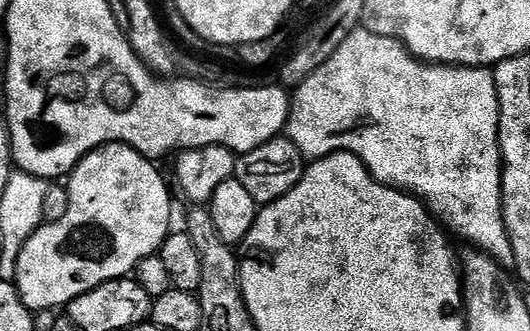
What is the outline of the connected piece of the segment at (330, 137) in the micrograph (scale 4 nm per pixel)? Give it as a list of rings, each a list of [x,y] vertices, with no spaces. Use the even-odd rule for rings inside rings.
[[[360,26],[341,42],[337,54],[321,70],[309,74],[294,89],[285,136],[311,162],[335,152],[353,154],[373,179],[418,197],[430,213],[447,208],[446,227],[476,244],[476,249],[491,257],[500,268],[507,270],[514,265],[513,246],[503,217],[499,99],[490,67],[465,68],[416,60],[400,40],[378,36]]]

